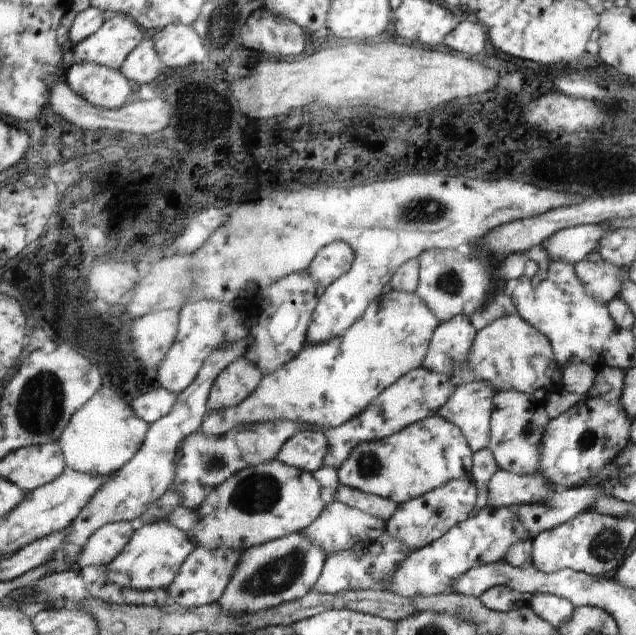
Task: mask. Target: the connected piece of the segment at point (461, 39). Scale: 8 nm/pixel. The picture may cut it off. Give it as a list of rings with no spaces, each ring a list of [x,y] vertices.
[[[462,20],[446,38],[444,38],[444,46],[448,46],[454,52],[462,52],[462,54],[480,54],[484,48],[489,46],[489,37],[486,28],[476,22],[468,22]]]

